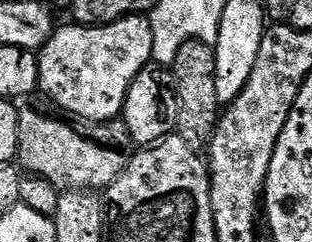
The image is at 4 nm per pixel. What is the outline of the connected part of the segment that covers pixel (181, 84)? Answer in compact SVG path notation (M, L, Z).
M201 41L182 43L174 63L170 66L176 77L176 91L180 94L180 110L175 136L186 139L190 147L197 151L207 150L216 134L216 122L219 121L222 106L218 99L218 87L214 87L214 59L216 50Z

